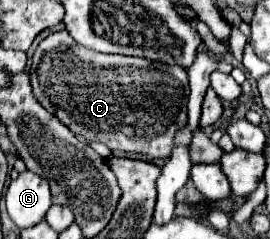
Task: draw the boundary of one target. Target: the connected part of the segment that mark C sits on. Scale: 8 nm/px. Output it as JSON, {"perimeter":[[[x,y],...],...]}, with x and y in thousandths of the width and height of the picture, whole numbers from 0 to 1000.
{"perimeter":[[[244,130],[185,138],[126,213],[111,272],[111,347],[133,414],[289,573],[341,598],[385,598],[415,632],[526,640],[556,665],[622,665],[644,623],[644,565],[689,523],[696,498],[696,314],[667,272],[563,264],[548,247],[459,230],[370,230],[333,213],[244,146]]]}

